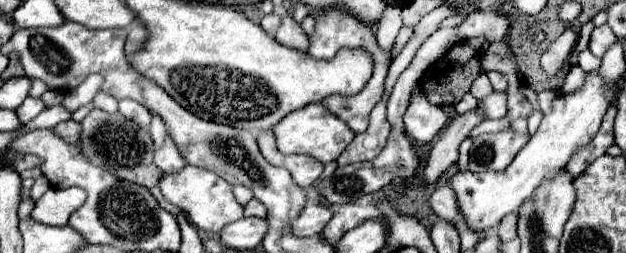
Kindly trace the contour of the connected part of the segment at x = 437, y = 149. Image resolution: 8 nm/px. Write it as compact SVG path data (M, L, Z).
M479 107L469 111L469 113L455 115L451 119L451 125L445 129L441 139L433 145L431 155L427 159L427 167L425 167L425 181L427 183L435 183L439 179L439 175L443 171L447 171L447 167L451 167L459 159L459 145L461 145L461 141L483 119L485 119L485 115L483 115L483 111Z

